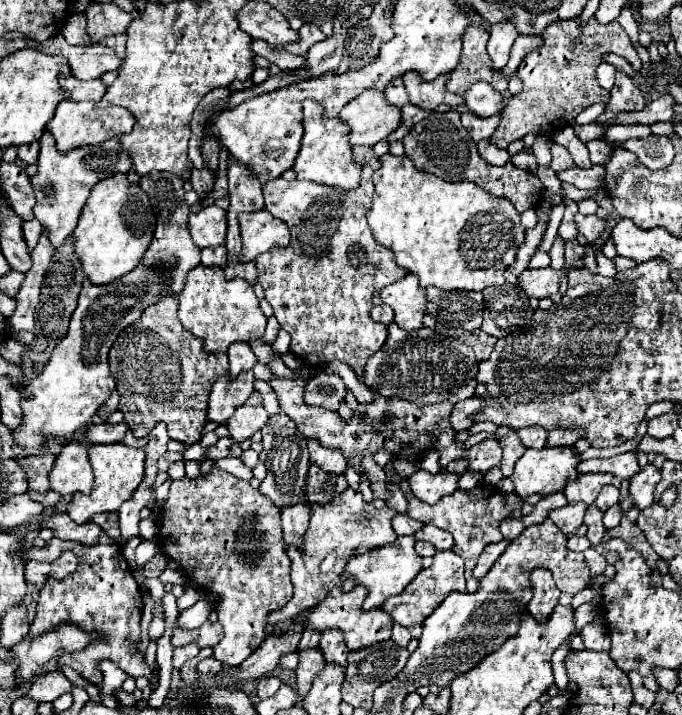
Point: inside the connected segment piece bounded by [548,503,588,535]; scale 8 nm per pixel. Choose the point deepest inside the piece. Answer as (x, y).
(568, 518)

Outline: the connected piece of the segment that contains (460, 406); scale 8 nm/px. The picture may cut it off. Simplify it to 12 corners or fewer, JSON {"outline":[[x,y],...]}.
{"outline":[[478,395],[458,401],[450,415],[456,431],[470,429],[476,415],[486,405]]}

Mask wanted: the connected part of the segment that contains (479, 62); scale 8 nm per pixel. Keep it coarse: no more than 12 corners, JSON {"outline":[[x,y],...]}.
{"outline":[[468,27],[462,57],[446,89],[464,95],[486,81],[506,93],[508,81],[492,73],[486,53],[488,31]]}

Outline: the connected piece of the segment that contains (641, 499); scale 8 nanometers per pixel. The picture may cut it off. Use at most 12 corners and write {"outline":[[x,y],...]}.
{"outline":[[648,463],[630,479],[628,497],[638,509],[654,501],[660,469]]}

